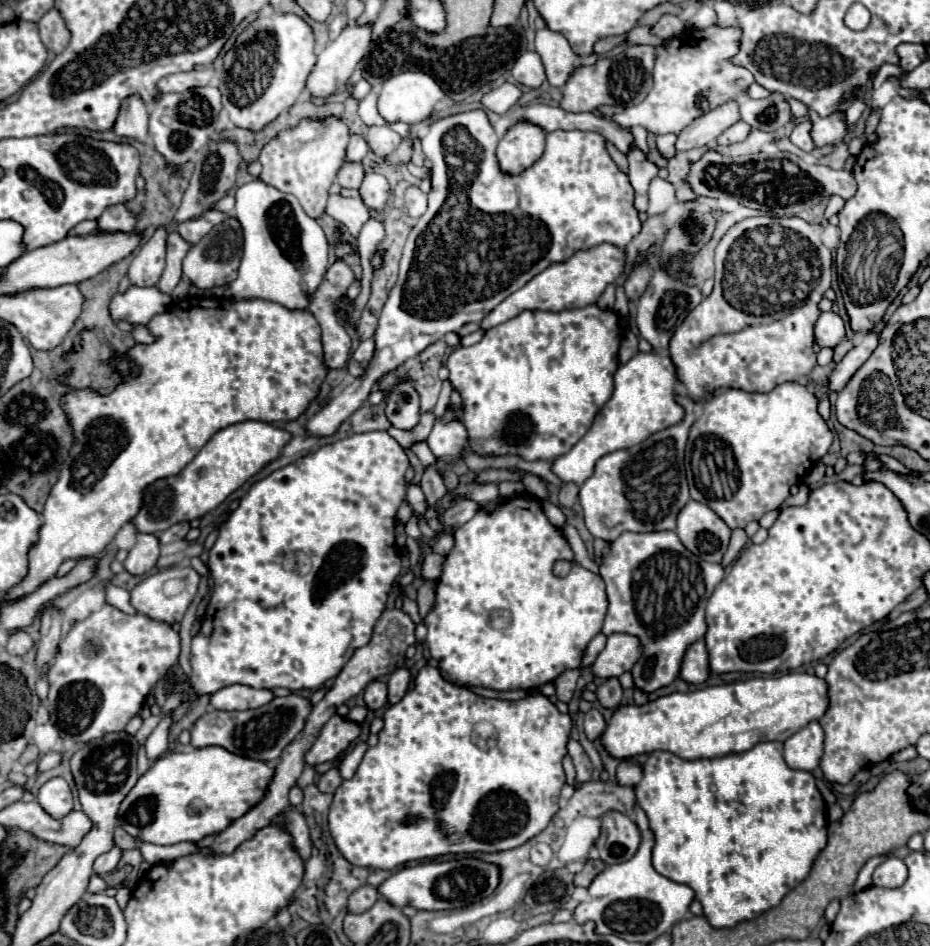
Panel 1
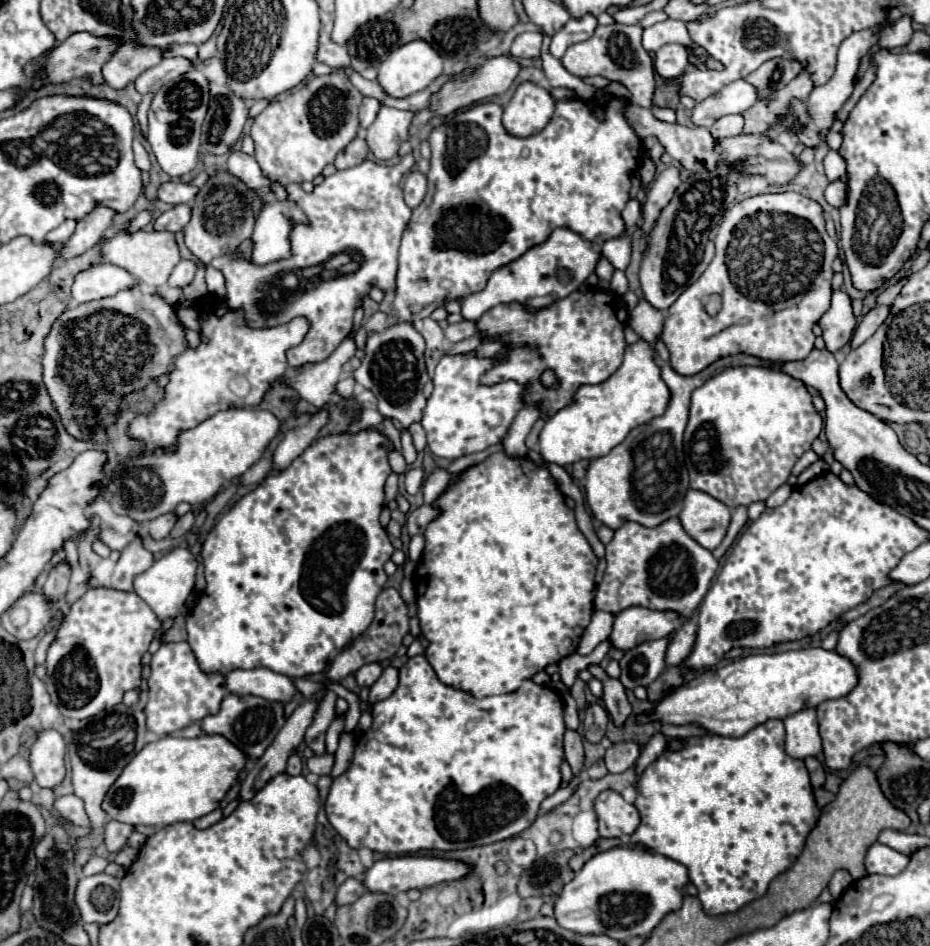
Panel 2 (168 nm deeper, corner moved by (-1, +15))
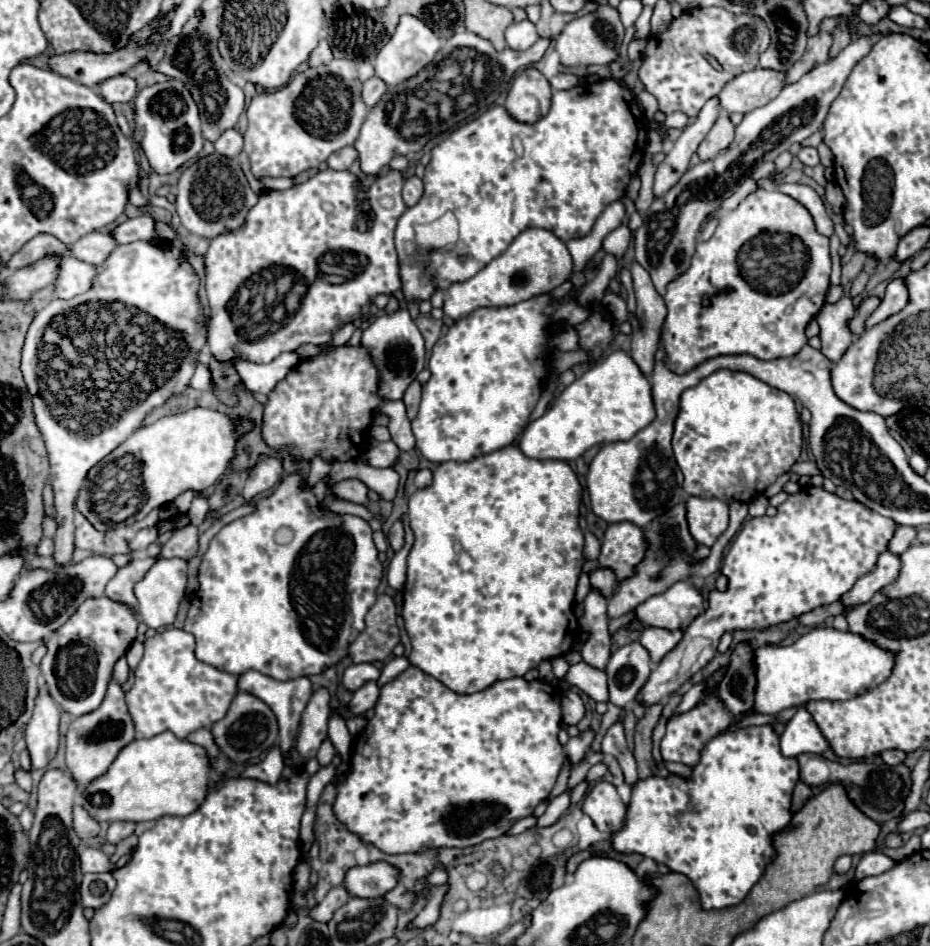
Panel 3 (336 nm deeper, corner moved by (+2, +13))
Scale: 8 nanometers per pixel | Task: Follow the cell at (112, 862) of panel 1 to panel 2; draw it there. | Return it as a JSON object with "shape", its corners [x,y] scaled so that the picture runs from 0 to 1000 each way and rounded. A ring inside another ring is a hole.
{"shape":[[[118,868],[114,872],[114,885],[112,885],[114,897],[118,902],[127,902],[135,893],[135,889],[138,889],[138,885],[140,885],[142,878],[144,878],[142,872],[133,872],[129,868]]]}

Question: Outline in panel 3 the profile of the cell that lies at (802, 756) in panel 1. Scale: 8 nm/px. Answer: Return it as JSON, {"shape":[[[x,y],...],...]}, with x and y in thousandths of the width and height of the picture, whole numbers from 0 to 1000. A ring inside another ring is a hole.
{"shape":[[[859,747],[855,758],[846,762],[846,768],[840,777],[840,794],[844,800],[857,800],[861,796],[876,796],[883,798],[891,792],[889,781],[885,779],[883,771],[870,756],[866,747]]]}

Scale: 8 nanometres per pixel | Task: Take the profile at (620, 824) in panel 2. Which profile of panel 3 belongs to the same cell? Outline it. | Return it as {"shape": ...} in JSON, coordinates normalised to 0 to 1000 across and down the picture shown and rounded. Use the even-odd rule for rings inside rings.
{"shape":[[[653,826],[640,828],[635,838],[629,840],[627,857],[638,866],[640,874],[651,883],[657,883],[670,874],[672,851],[663,834]]]}

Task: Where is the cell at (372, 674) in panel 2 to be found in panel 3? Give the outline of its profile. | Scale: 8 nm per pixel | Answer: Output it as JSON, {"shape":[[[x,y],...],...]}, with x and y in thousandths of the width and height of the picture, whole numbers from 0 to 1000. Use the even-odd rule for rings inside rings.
{"shape":[[[384,701],[384,703],[375,703],[369,711],[369,726],[373,730],[384,730],[388,724],[397,722],[397,720],[405,720],[408,716],[408,707],[399,701]]]}

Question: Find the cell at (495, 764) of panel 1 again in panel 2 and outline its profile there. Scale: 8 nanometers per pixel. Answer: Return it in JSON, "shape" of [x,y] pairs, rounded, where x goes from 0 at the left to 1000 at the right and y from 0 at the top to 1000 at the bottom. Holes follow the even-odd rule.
{"shape":[[[447,692],[447,695],[439,697],[439,701],[434,701],[434,705],[430,707],[430,722],[428,722],[426,730],[417,739],[400,745],[400,760],[402,760],[402,766],[400,766],[398,775],[394,777],[391,790],[381,794],[376,811],[372,813],[370,819],[359,823],[353,845],[351,845],[353,868],[363,878],[363,883],[368,883],[372,887],[372,891],[378,893],[381,897],[396,895],[406,902],[447,902],[454,897],[488,900],[488,897],[501,897],[501,895],[542,889],[542,887],[555,885],[557,881],[568,876],[578,862],[581,849],[589,840],[594,840],[604,828],[604,821],[602,821],[602,809],[606,804],[604,779],[609,773],[609,768],[604,771],[604,737],[598,730],[594,730],[591,726],[576,724],[572,718],[566,718],[563,726],[559,726],[551,733],[514,739],[508,733],[477,724],[471,718],[465,703],[460,701],[458,692]]]}

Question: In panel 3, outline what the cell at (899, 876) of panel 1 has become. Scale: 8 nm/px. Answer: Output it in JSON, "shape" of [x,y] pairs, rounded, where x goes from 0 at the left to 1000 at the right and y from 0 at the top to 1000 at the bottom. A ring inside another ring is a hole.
{"shape":[[[930,902],[926,906],[926,910],[922,912],[922,916],[919,916],[917,929],[919,931],[926,931],[926,929],[937,927],[937,925],[947,925],[947,923],[956,921],[960,914],[962,914],[962,910],[956,908],[949,902]]]}

